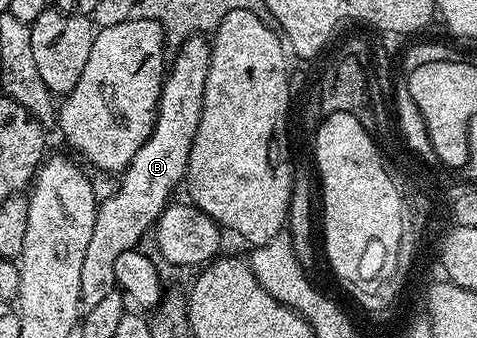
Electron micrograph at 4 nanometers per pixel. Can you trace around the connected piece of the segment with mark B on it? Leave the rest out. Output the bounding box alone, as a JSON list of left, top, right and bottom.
[79,36,211,310]

